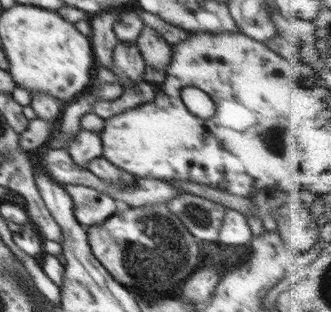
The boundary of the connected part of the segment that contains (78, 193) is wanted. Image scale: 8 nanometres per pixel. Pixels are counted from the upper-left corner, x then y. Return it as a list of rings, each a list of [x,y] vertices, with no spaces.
[[[65,184],[72,197],[74,216],[85,228],[103,224],[116,212],[115,200],[106,193],[87,186]]]

